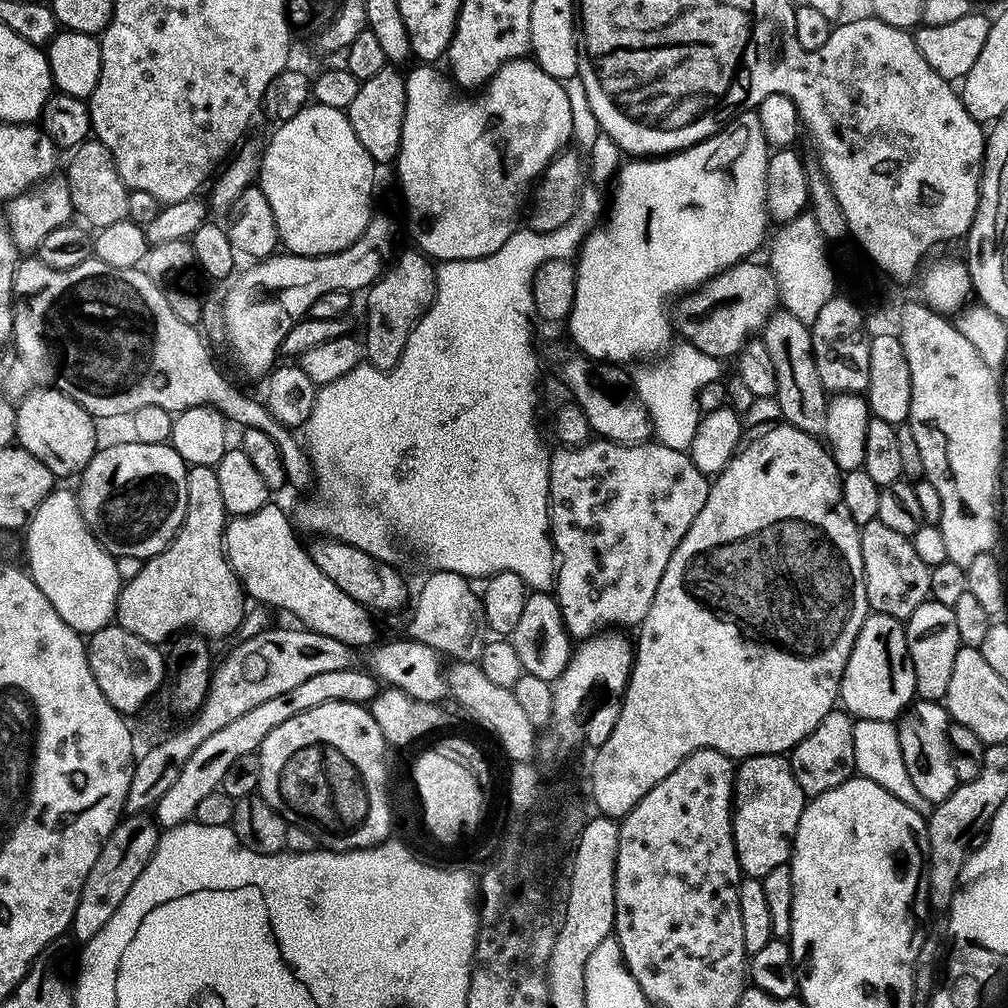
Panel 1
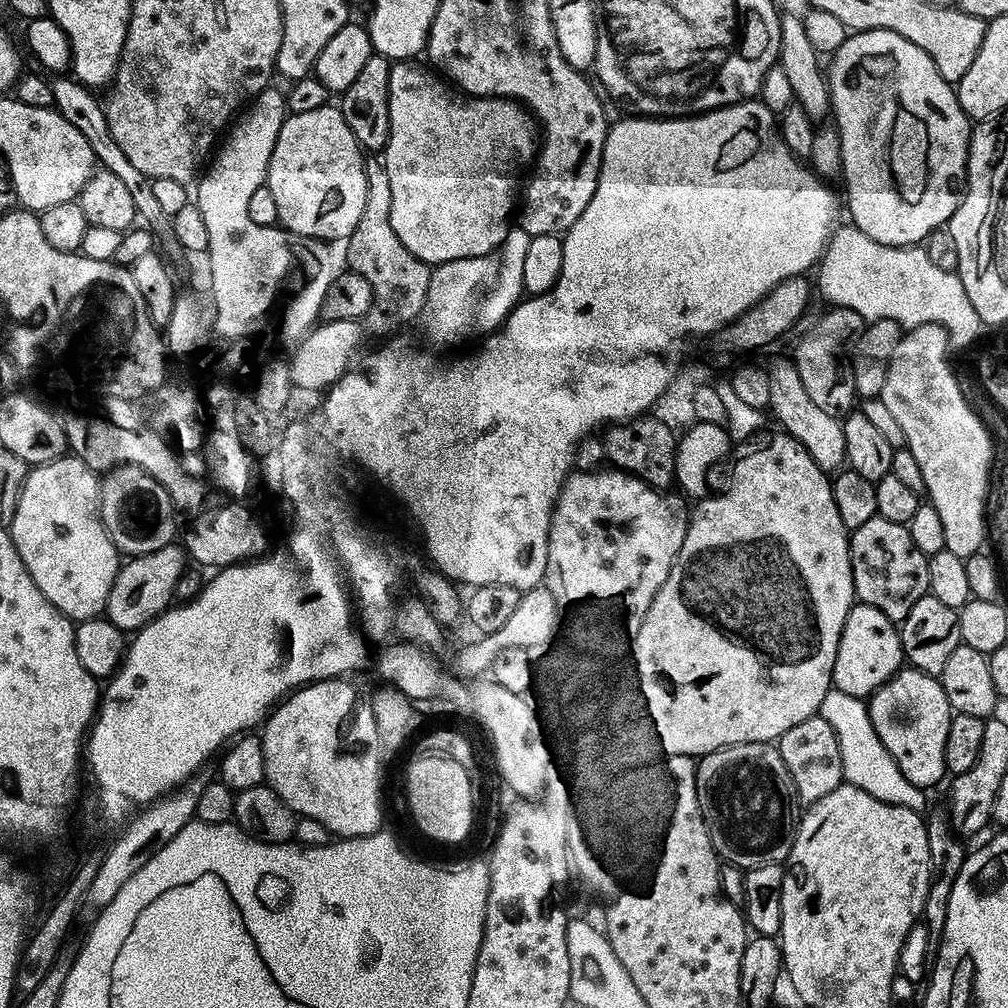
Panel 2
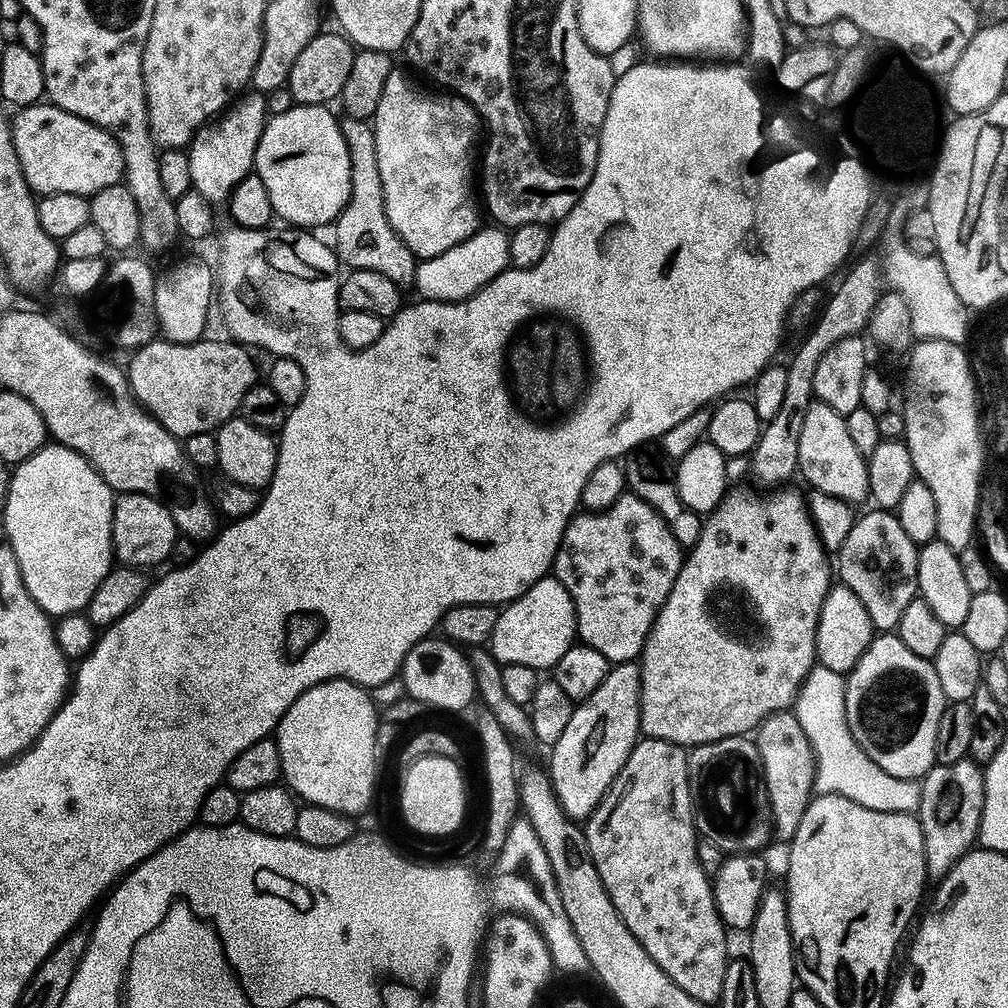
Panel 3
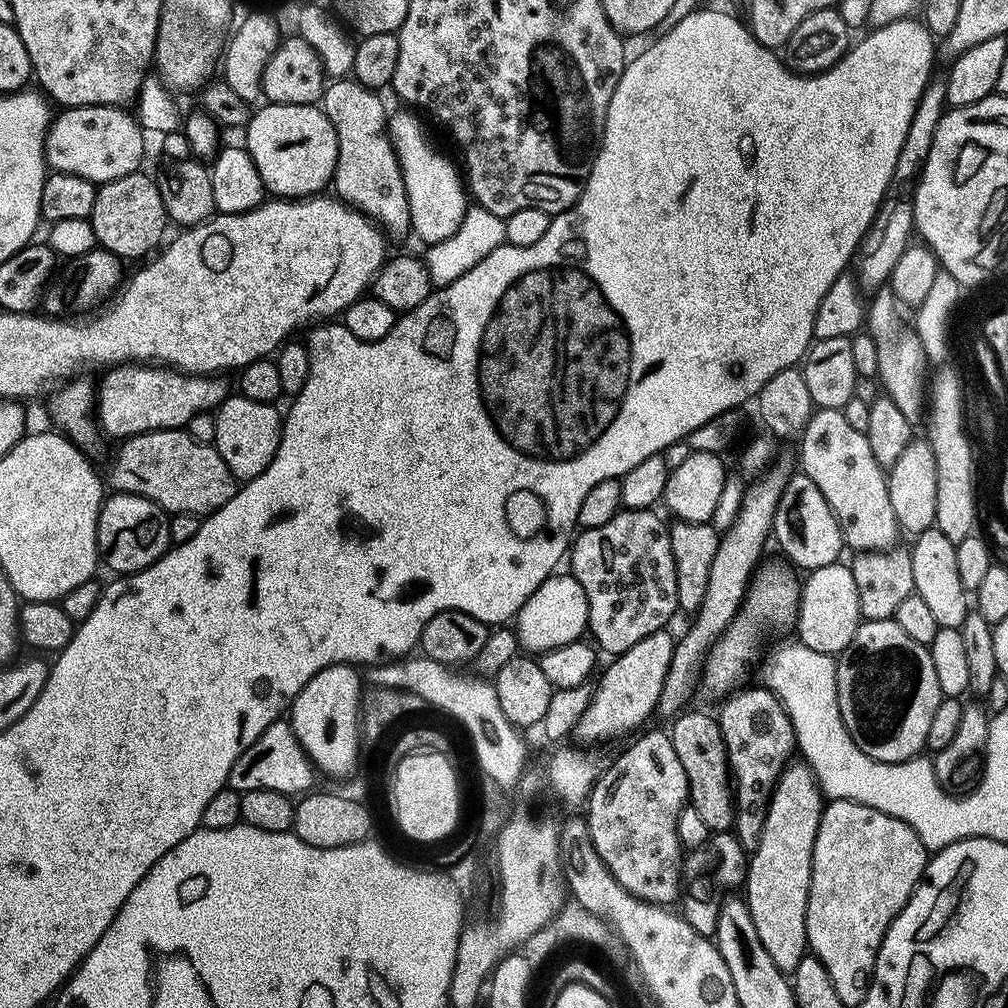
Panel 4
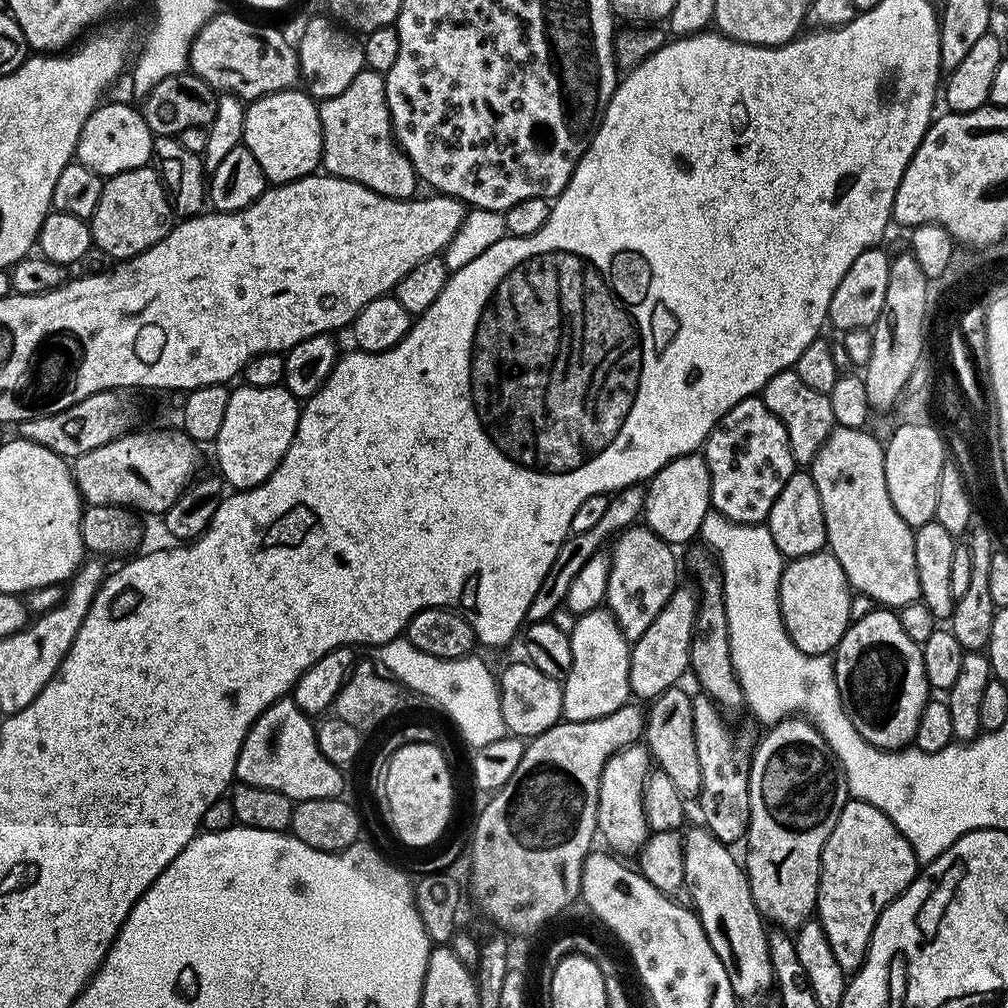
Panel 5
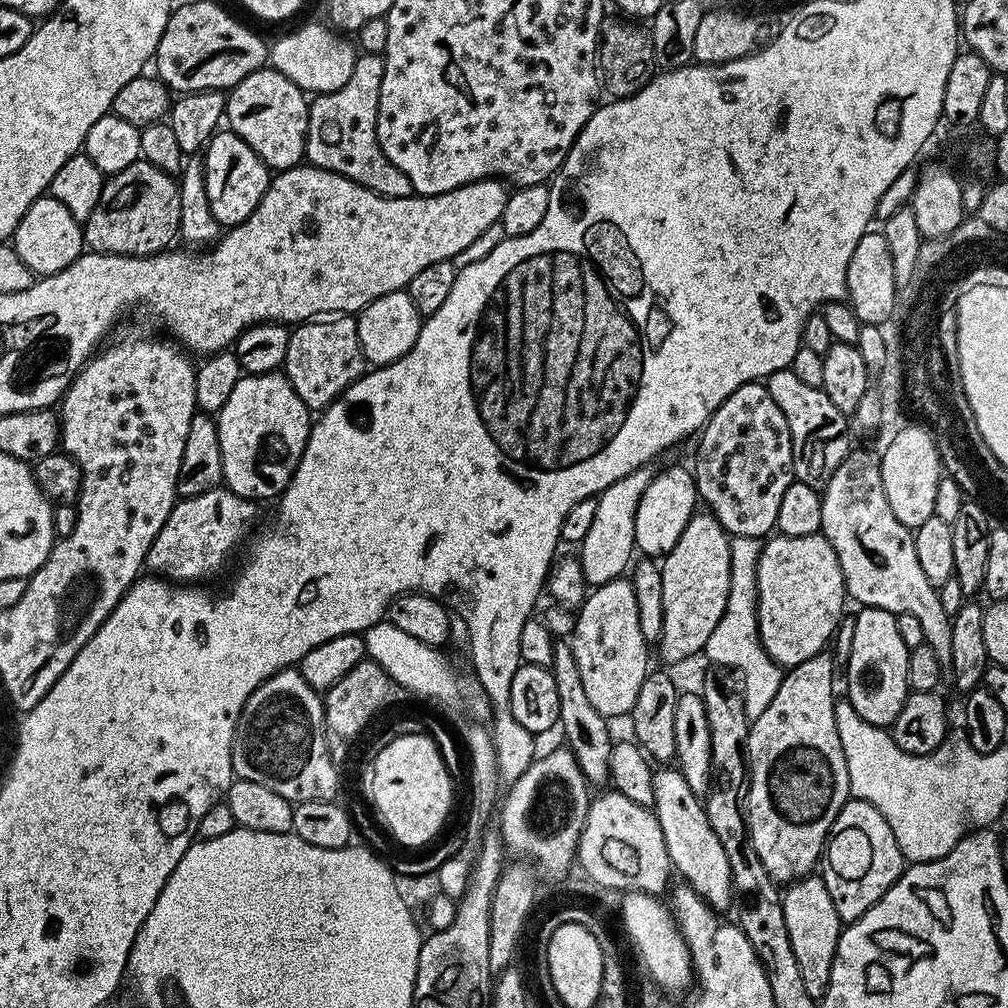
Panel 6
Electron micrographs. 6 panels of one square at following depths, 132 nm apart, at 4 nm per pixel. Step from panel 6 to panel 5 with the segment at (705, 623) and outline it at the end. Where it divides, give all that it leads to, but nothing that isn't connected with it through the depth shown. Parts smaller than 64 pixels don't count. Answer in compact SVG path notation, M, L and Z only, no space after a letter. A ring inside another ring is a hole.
M677 587L676 592L662 606L658 618L650 622L650 627L642 638L631 645L630 678L628 686L633 697L641 696L644 702L651 702L663 694L668 688L677 687L681 683L680 675L689 671L690 642L696 630L696 605L698 596L691 587Z

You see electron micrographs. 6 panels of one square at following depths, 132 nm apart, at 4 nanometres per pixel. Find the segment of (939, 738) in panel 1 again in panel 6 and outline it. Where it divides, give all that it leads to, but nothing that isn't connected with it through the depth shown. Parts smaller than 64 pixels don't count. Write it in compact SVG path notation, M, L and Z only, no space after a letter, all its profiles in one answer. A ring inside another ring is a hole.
M861 607L859 611L855 613L854 638L850 646L850 658L846 661L846 699L866 722L879 728L888 728L898 718L910 691L906 674L910 650L898 635L896 613L865 607Z

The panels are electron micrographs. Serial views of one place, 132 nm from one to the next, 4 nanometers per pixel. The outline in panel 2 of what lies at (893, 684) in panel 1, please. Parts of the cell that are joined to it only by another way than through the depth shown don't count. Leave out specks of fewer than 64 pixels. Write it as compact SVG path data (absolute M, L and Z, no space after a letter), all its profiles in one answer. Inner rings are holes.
M859 602L853 604L842 630L838 658L834 658L832 683L835 691L867 698L900 671L904 663L904 647L893 620L886 618L882 610L874 610L874 606Z

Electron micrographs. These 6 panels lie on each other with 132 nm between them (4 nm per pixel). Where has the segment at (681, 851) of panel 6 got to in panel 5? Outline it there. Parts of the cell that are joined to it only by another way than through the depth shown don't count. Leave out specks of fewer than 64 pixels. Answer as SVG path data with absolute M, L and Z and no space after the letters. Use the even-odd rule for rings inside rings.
M703 826L692 828L682 836L683 843L683 883L688 884L692 895L691 907L700 918L714 954L726 966L730 986L737 997L756 996L773 987L770 950L766 921L760 915L752 897L747 871L732 857L733 849L714 838L714 834Z

